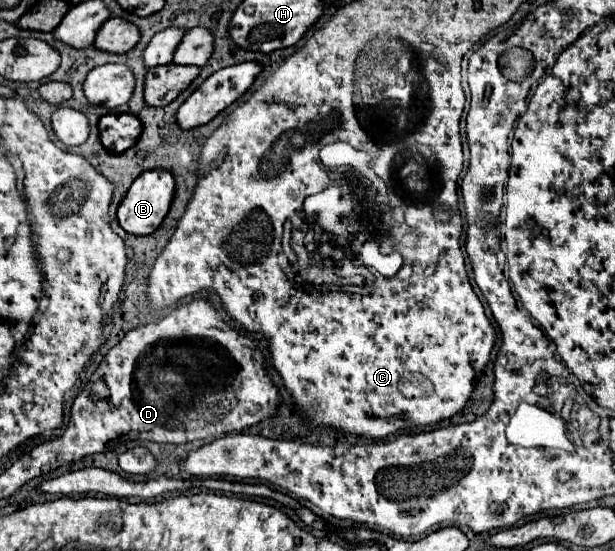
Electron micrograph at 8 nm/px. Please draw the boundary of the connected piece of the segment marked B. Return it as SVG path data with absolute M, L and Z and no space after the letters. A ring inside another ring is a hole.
M152 169L150 173L142 173L142 177L138 177L138 181L132 183L130 193L126 193L126 197L122 199L122 203L118 207L120 227L132 235L154 233L170 209L170 203L174 197L174 187L176 187L174 177L170 177L170 173L166 173L166 171Z

